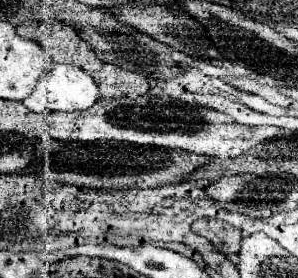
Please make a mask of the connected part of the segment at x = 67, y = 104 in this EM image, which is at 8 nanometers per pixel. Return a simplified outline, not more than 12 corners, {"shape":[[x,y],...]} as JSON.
{"shape":[[53,64],[23,104],[33,112],[87,110],[98,86]]}

